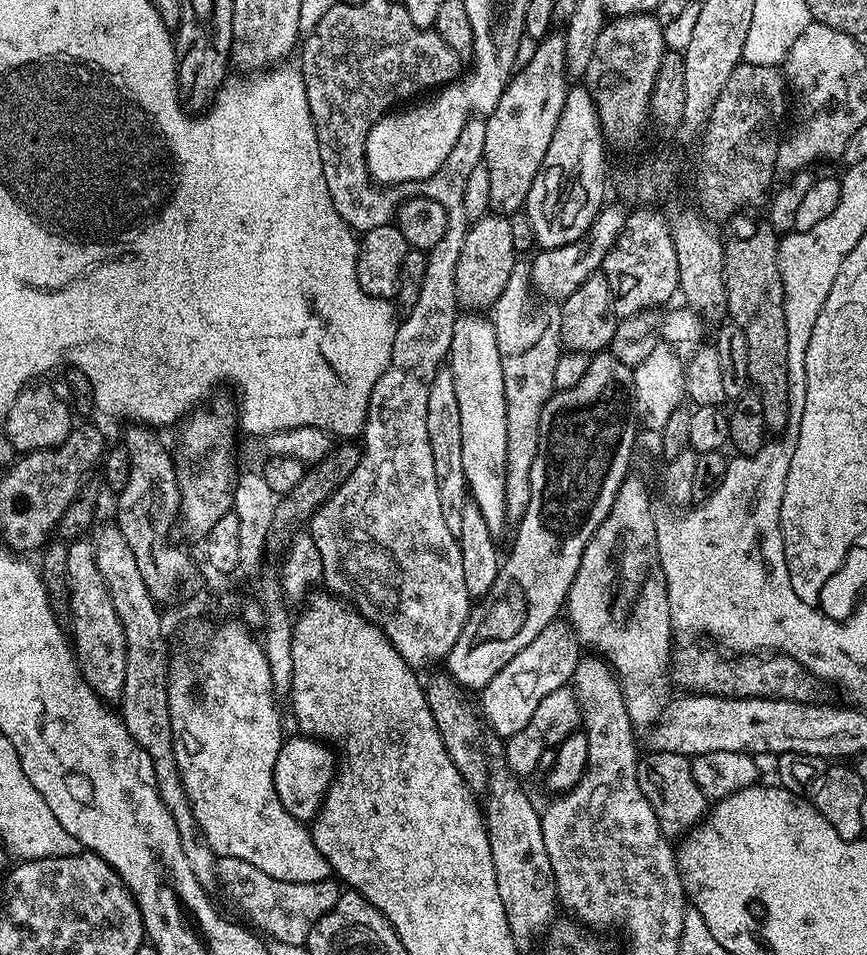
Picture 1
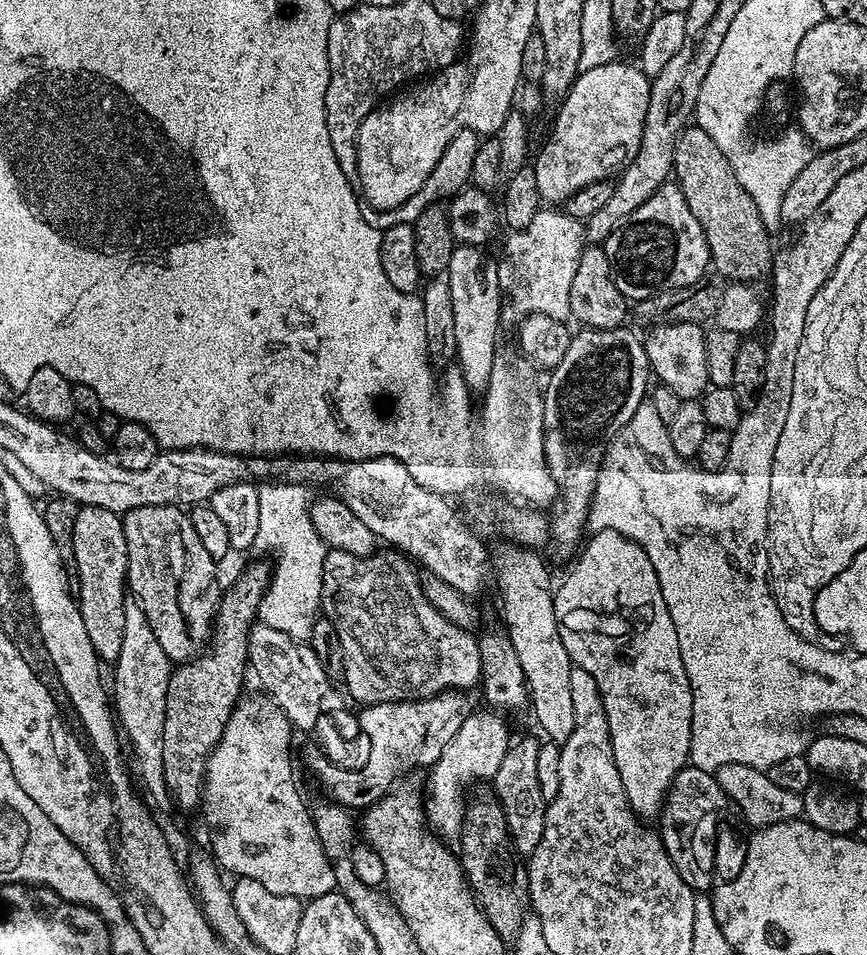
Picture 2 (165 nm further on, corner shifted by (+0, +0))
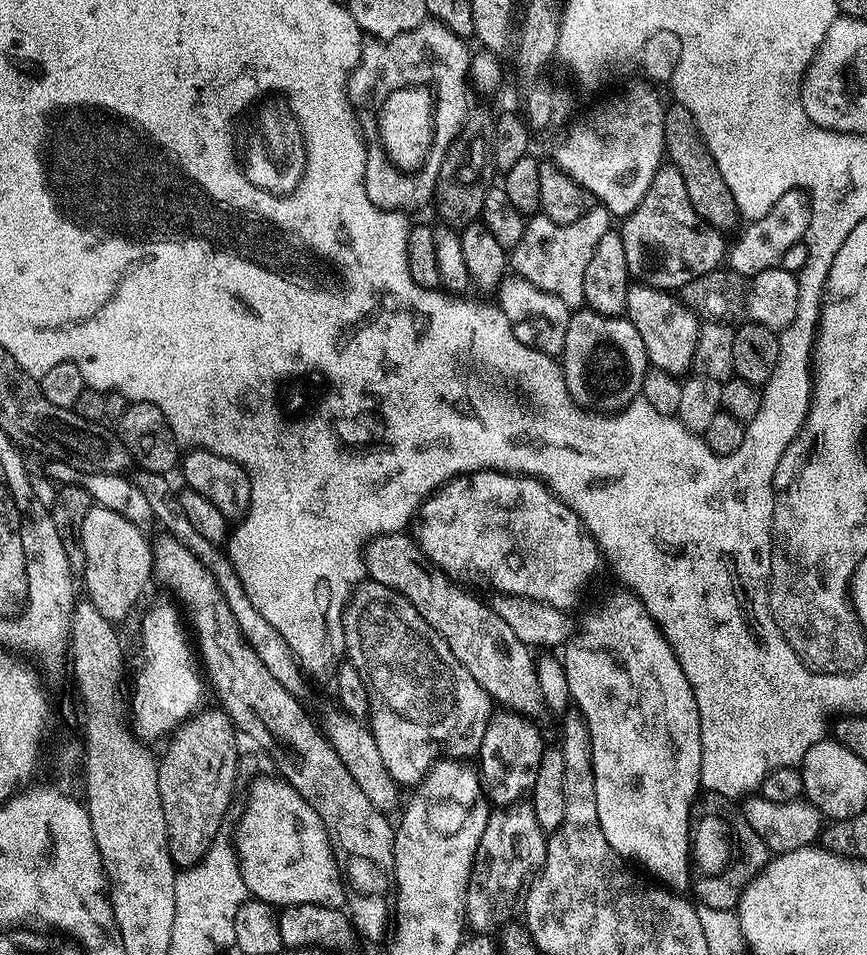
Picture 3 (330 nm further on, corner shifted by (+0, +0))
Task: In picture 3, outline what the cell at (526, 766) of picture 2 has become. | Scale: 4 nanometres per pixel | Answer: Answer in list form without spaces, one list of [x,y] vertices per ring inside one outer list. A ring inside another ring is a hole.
[[[521,802],[505,810],[493,811],[489,815],[486,830],[482,830],[482,842],[478,842],[478,850],[474,854],[472,869],[468,875],[468,889],[464,892],[464,915],[473,933],[488,934],[493,931],[491,928],[499,929],[511,921],[508,919],[511,918],[512,911],[521,907],[528,889],[543,870],[547,849],[548,836],[542,826],[538,826],[538,818],[534,818],[531,803]]]

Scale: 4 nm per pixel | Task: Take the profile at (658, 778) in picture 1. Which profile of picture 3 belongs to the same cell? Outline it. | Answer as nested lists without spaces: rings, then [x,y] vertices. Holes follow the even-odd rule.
[[[708,794],[694,812],[692,859],[698,869],[694,876],[695,899],[705,908],[731,913],[739,905],[744,888],[769,864],[770,853],[766,842],[754,834],[743,811],[733,801]]]

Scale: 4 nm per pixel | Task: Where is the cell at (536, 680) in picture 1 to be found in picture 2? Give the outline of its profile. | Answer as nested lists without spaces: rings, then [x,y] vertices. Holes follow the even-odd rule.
[[[496,710],[484,711],[488,712],[473,711],[472,715],[466,718],[466,722],[462,722],[462,726],[458,726],[458,734],[454,734],[454,738],[450,738],[450,746],[446,746],[446,750],[442,750],[442,758],[438,758],[438,762],[432,765],[430,769],[432,777],[428,780],[428,792],[426,791],[424,796],[424,811],[427,823],[444,838],[449,838],[448,836],[456,838],[461,835],[466,811],[464,788],[470,787],[475,780],[491,781],[492,777],[498,774],[498,766],[502,766],[502,758],[506,758],[510,747],[508,724],[500,717],[503,715]]]

